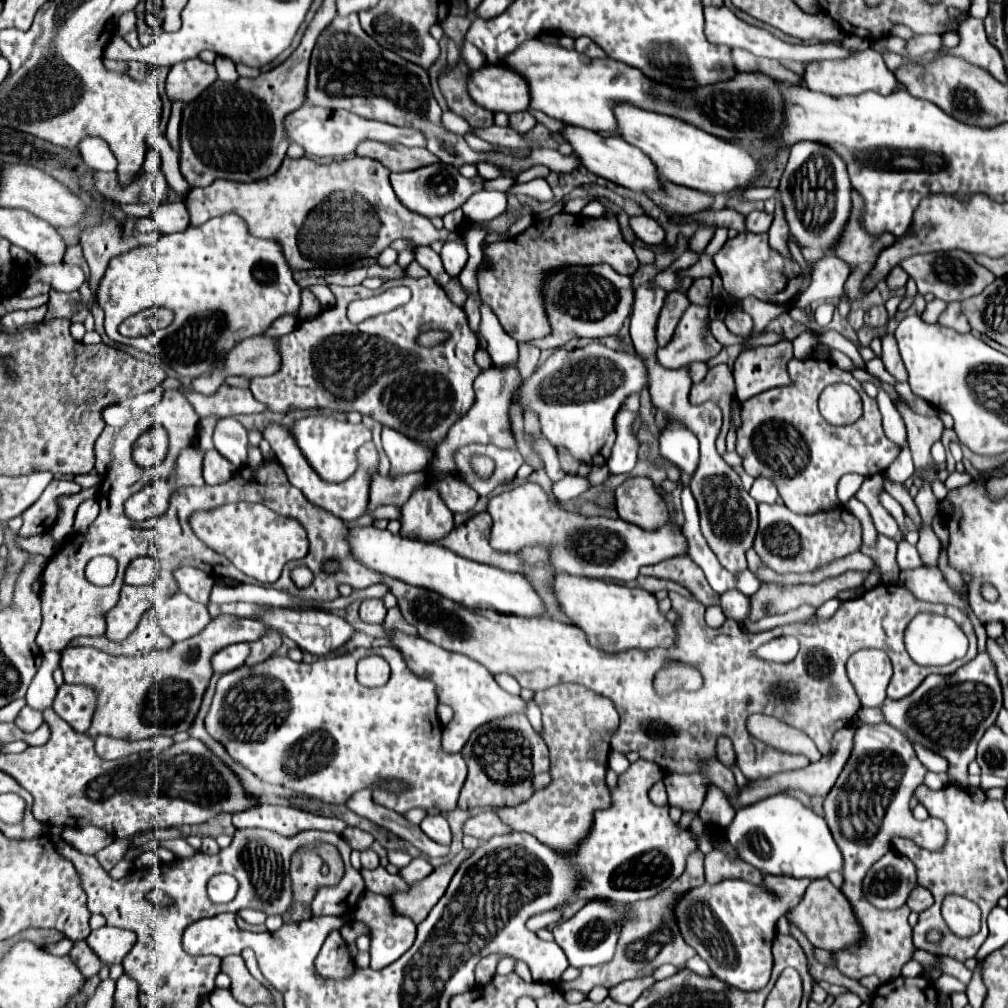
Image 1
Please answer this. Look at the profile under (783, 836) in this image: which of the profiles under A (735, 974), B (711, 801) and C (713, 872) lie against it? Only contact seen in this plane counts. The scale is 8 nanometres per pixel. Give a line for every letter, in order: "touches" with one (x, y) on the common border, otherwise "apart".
A: touches (789, 875)
B: touches (729, 821)
C: touches (751, 865)

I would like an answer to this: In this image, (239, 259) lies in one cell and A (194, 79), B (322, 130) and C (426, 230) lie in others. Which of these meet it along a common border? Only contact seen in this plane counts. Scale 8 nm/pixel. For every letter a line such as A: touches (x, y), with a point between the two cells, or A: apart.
A: apart
B: apart
C: touches (250, 232)

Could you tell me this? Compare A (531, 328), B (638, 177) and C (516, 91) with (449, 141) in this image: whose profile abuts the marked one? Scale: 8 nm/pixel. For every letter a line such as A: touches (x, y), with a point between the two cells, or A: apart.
A: apart
B: touches (576, 157)
C: apart

